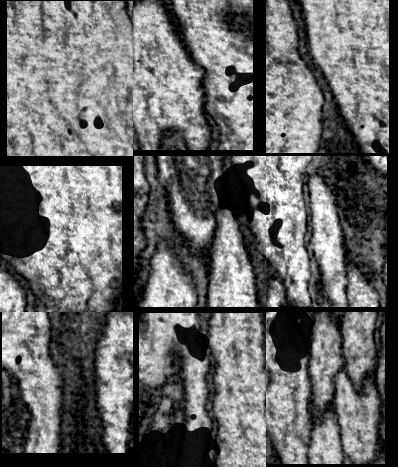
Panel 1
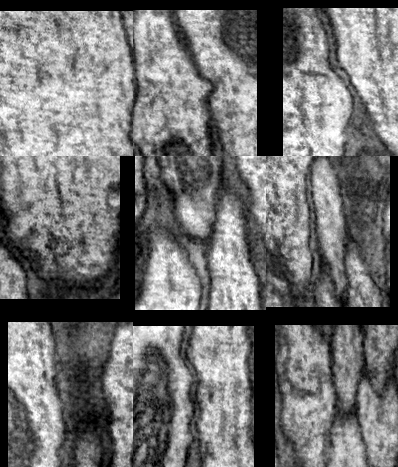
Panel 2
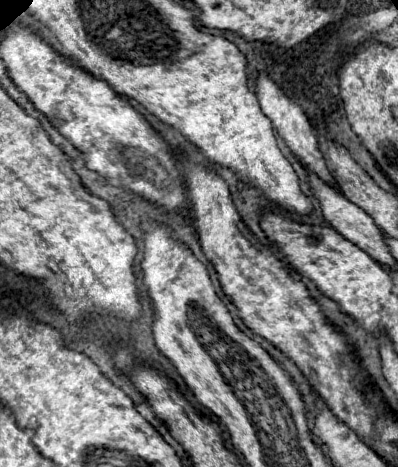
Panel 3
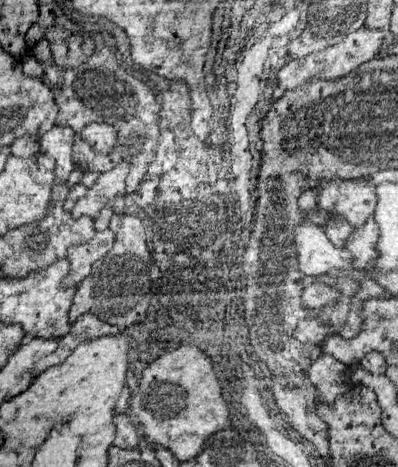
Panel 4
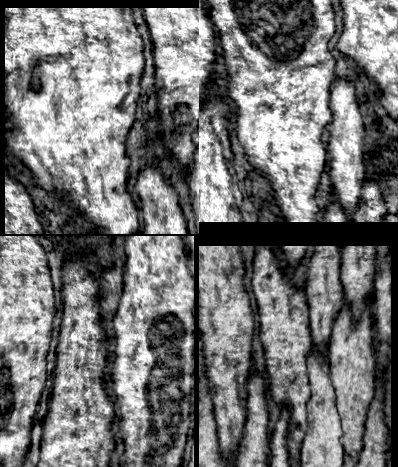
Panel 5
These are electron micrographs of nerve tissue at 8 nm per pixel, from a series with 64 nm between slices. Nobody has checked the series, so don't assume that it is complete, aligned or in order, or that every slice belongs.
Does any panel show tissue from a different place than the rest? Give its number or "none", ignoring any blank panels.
4

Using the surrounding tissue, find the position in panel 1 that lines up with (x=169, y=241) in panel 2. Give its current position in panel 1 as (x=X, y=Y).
(x=168, y=238)

